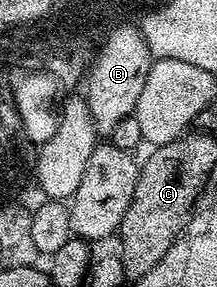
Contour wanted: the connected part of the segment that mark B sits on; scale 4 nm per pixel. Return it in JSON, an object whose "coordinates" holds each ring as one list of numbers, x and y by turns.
{"coordinates":[[126,23,111,29,106,34,105,41,99,44,87,72,89,85,83,88,93,124,101,134,112,134,123,118,136,113,139,93,143,91,143,82,147,82,147,74,155,59,139,28]]}

